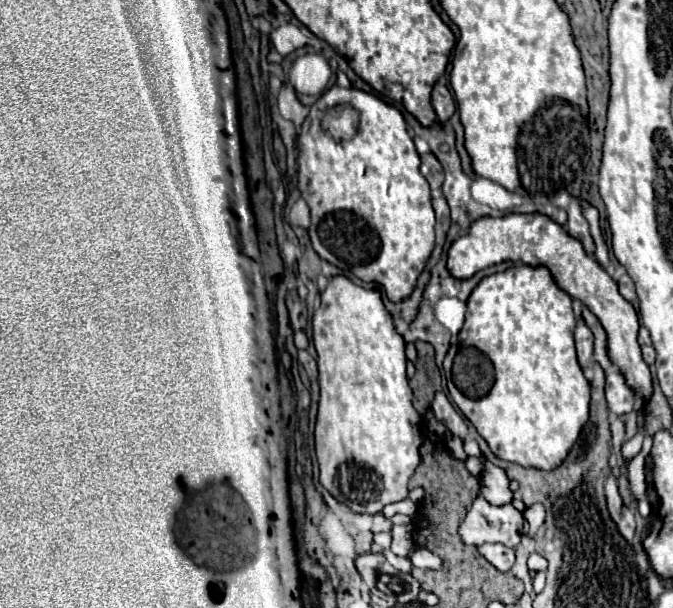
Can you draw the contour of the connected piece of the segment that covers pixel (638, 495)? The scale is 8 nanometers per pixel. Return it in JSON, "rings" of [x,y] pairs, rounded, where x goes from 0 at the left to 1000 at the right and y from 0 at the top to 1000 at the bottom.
{"rings":[[[960,719],[952,742],[945,748],[930,770],[930,783],[938,799],[941,824],[951,824],[960,817],[958,765],[969,737],[969,722]]]}

